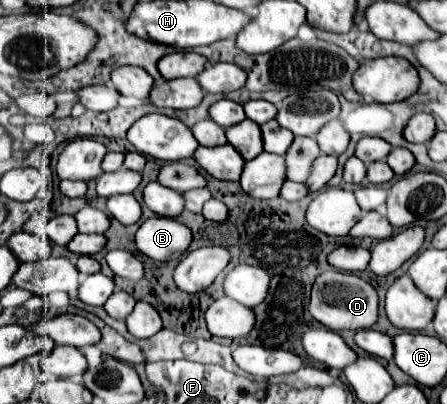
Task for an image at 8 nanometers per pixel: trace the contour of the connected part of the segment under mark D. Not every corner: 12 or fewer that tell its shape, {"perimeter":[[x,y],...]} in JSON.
{"perimeter":[[324,272],[310,314],[326,328],[364,330],[378,294],[350,272]]}

